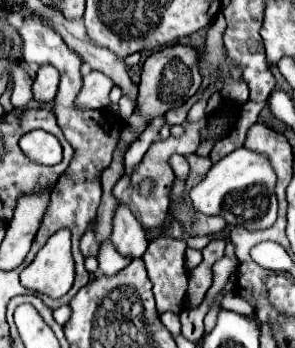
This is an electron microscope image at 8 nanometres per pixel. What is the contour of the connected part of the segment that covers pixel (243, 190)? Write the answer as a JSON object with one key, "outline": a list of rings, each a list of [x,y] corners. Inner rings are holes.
{"outline":[[[240,147],[212,165],[206,177],[190,189],[190,199],[192,205],[208,205],[208,213],[224,213],[224,219],[230,225],[236,225],[240,221],[240,227],[248,231],[260,231],[272,227],[276,221],[278,203],[274,185],[276,173],[272,171],[268,159],[264,159],[260,153]]]}

